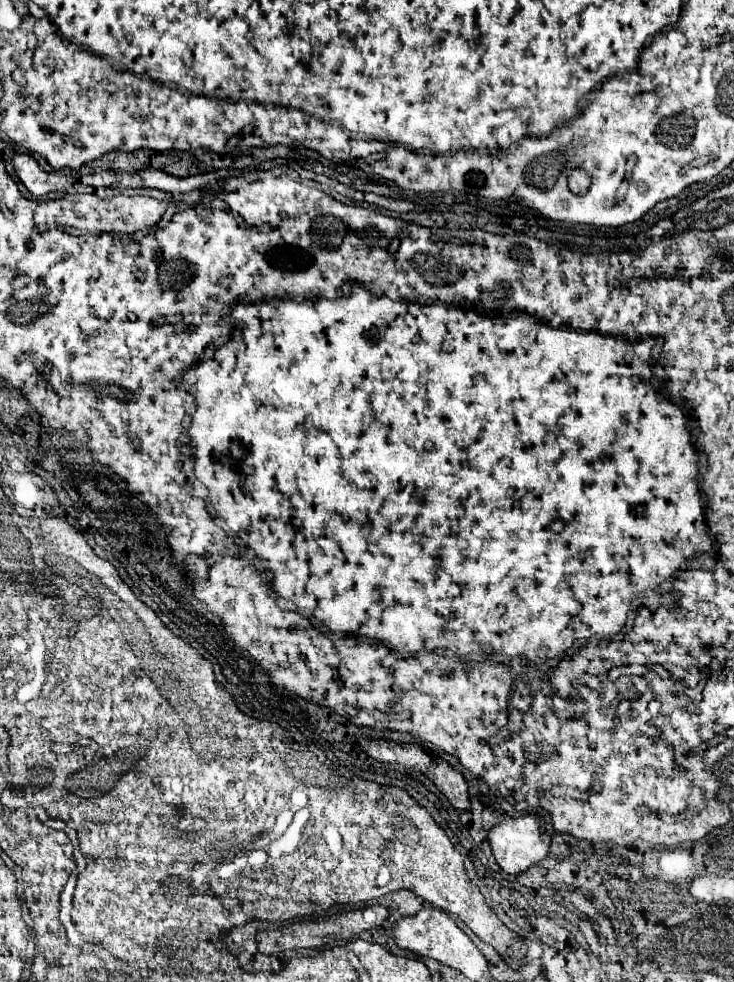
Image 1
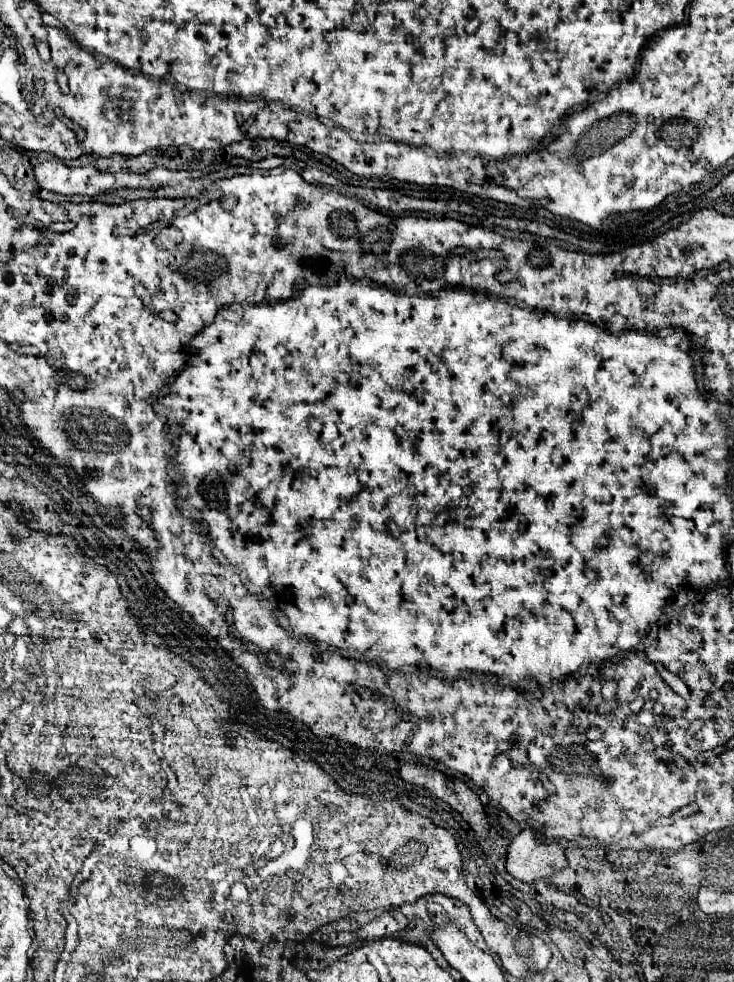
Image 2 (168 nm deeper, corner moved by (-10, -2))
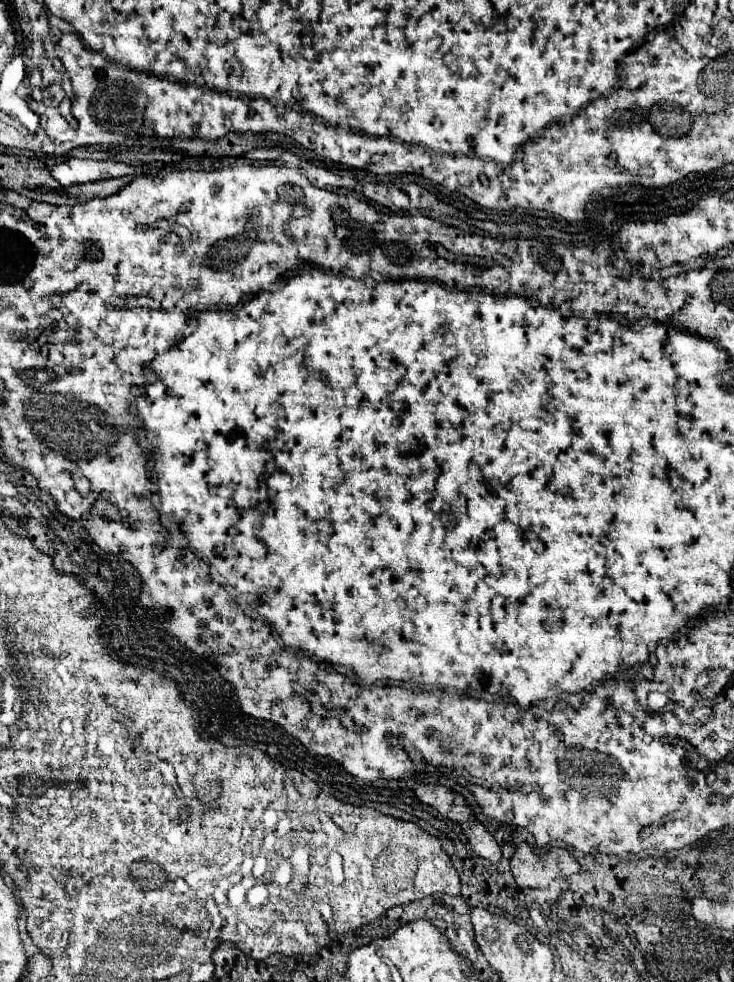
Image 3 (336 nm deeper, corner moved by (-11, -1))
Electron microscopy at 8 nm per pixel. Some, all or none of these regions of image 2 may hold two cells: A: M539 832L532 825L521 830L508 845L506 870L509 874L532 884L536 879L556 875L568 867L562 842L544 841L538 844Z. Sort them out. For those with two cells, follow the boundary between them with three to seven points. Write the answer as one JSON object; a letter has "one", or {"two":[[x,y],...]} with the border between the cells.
{"A":"one"}

